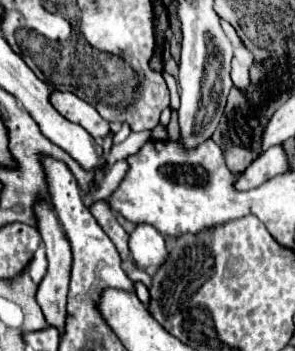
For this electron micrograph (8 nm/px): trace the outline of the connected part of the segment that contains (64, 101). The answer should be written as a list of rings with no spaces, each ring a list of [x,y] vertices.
[[[54,91],[50,95],[50,101],[52,101],[52,105],[58,109],[58,113],[62,117],[66,117],[72,123],[82,125],[94,139],[104,139],[106,135],[112,133],[110,123],[106,119],[102,119],[100,113],[90,103],[82,101],[74,93]]]

